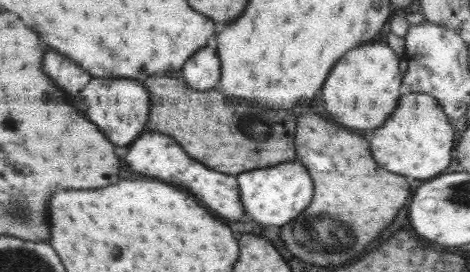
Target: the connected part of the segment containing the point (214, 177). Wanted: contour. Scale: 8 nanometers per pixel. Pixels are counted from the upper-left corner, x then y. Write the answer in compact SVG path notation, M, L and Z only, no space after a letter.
M145 130L137 137L129 146L127 152L127 162L135 172L159 178L171 186L177 186L181 190L191 192L193 196L199 194L199 200L209 206L211 210L215 210L217 214L231 218L231 220L241 220L241 216L246 214L239 202L239 186L237 180L229 174L219 174L207 166L203 166L201 162L189 158L185 154L185 150L167 134L159 134L159 132Z

